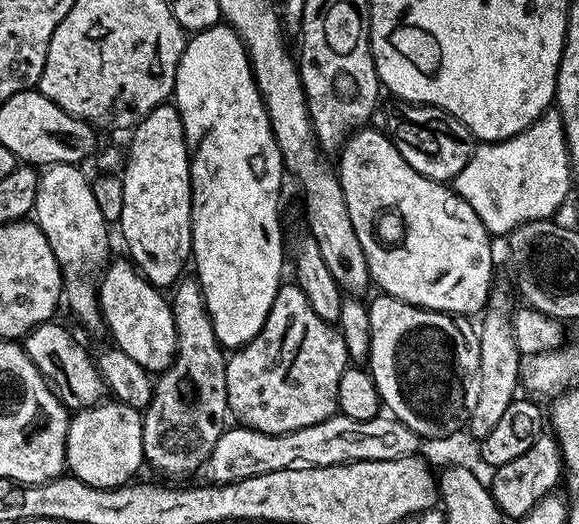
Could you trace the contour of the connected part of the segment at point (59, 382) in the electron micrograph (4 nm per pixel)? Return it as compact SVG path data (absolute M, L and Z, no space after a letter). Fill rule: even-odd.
M55 323L37 325L34 330L22 337L21 347L33 362L33 366L37 366L39 373L47 379L48 386L54 390L55 397L61 401L64 408L68 410L92 408L105 396L98 363L61 325Z

